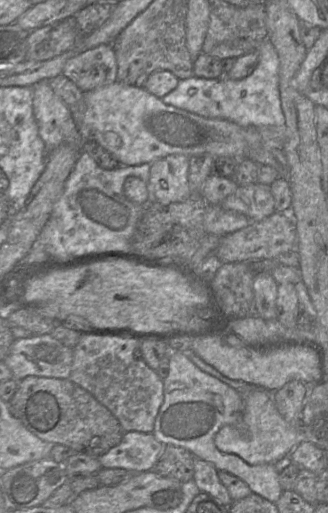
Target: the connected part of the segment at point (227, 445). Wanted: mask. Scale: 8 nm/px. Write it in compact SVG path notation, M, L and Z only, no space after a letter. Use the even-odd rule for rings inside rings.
M253 389L244 397L241 419L235 424L223 426L215 435L216 447L224 453L236 454L250 465L275 464L290 453L304 440L302 430L291 426L279 413L274 402L274 392Z

